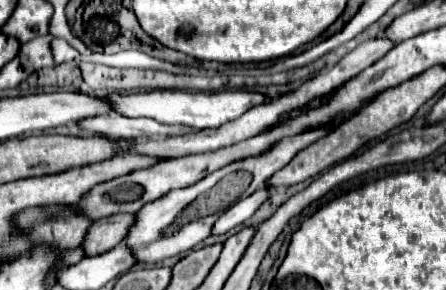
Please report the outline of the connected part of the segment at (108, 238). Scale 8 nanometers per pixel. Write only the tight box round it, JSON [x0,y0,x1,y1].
[82,214,134,256]

